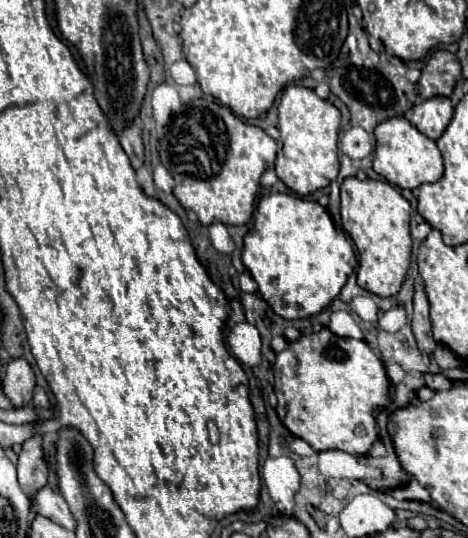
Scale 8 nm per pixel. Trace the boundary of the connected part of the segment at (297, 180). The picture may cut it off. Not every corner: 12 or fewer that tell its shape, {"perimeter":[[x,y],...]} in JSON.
{"perimeter":[[288,85],[274,170],[298,195],[336,179],[340,111]]}

